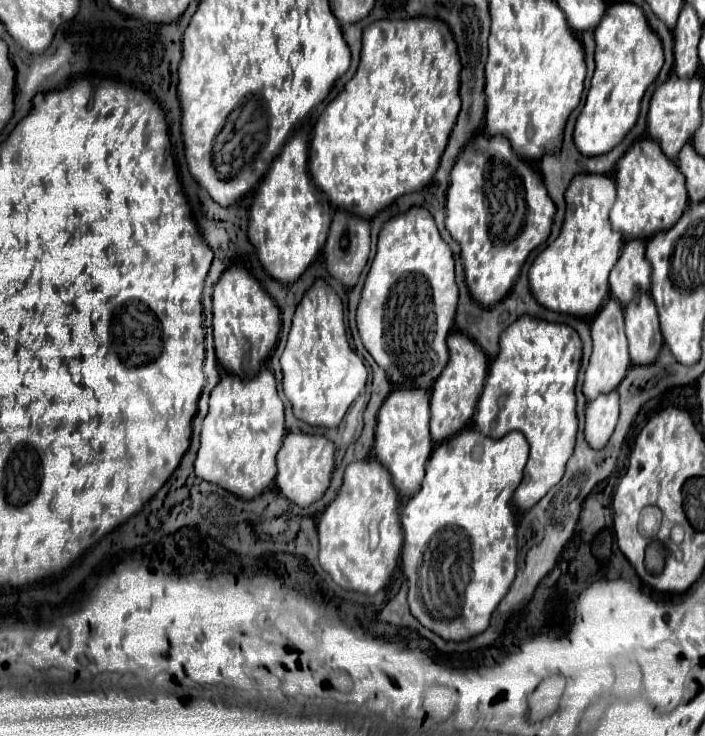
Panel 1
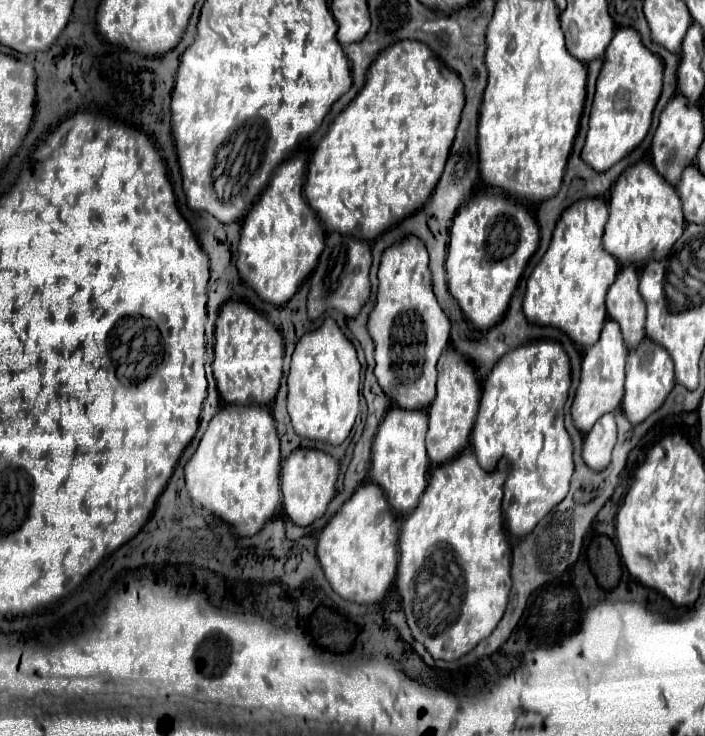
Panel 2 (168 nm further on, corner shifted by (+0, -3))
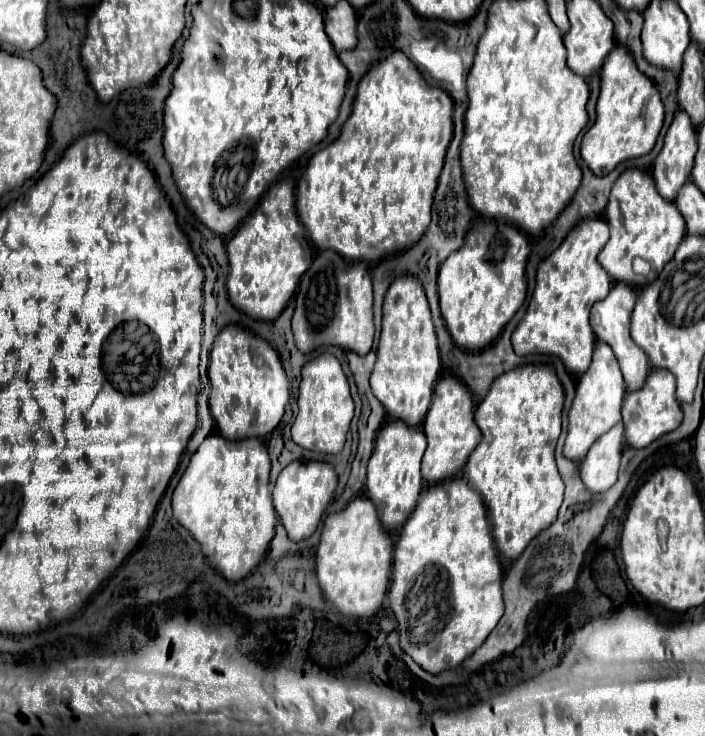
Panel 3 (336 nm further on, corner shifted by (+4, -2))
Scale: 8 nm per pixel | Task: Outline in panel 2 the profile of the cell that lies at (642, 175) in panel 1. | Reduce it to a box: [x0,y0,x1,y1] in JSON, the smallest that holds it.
[603,160,685,266]

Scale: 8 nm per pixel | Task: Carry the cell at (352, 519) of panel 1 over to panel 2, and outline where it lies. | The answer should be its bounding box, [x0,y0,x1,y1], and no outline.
[317,482,397,604]

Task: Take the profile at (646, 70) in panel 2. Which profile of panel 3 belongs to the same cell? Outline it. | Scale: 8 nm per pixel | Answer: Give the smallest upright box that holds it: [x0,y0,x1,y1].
[581,47,665,175]

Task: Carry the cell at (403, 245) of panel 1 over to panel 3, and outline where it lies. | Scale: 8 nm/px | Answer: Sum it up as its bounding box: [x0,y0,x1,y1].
[371,277,441,427]

